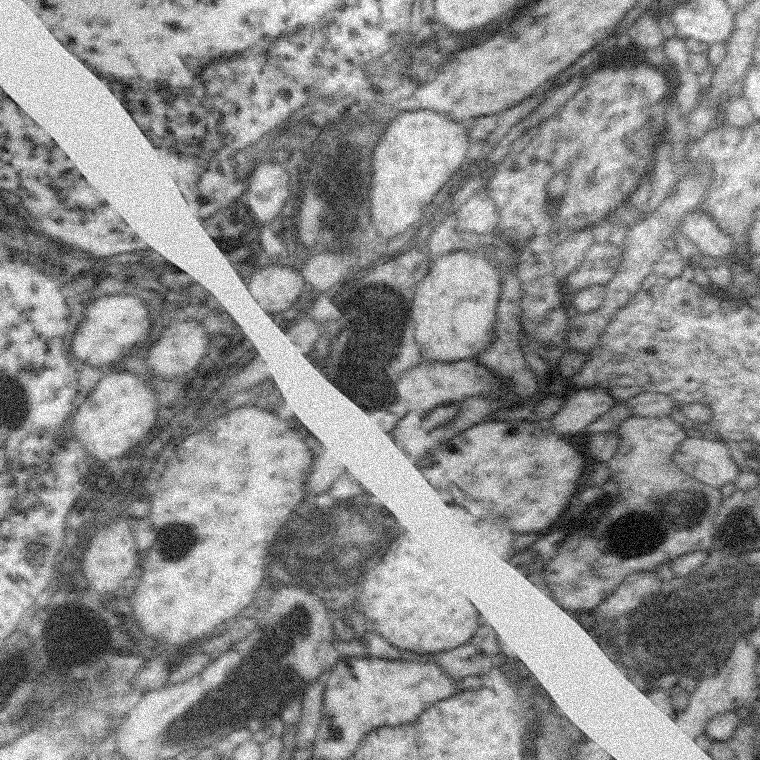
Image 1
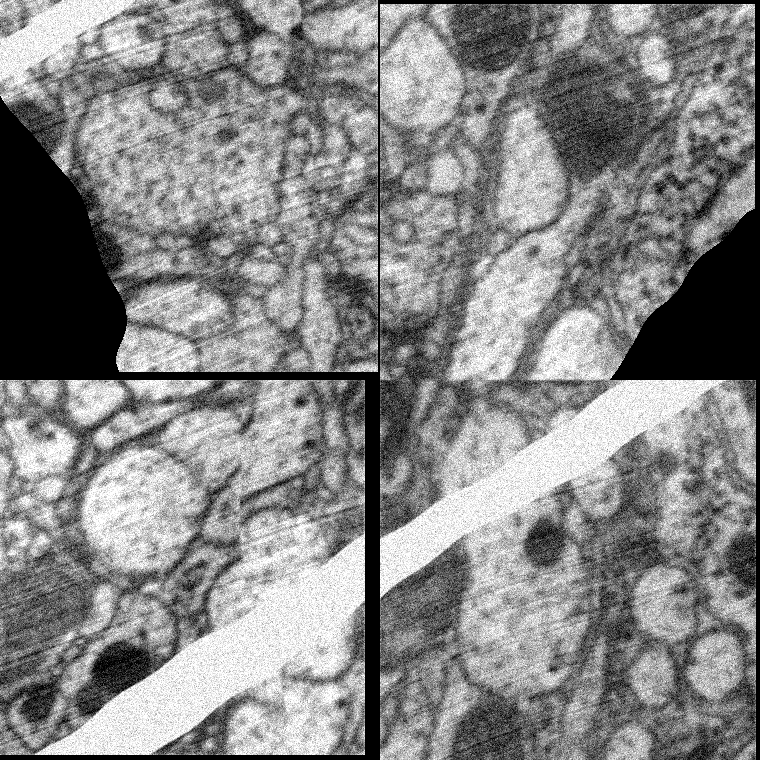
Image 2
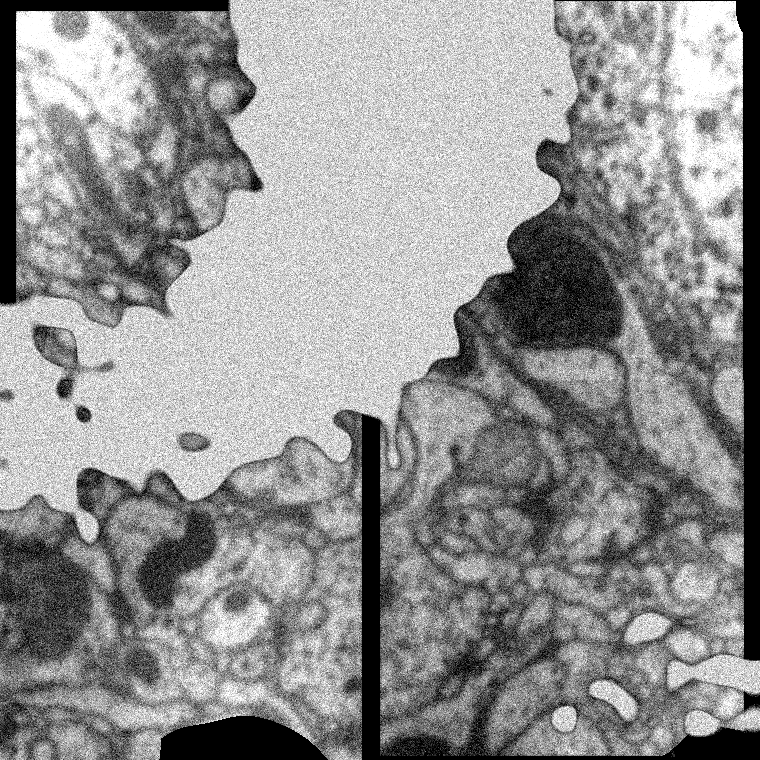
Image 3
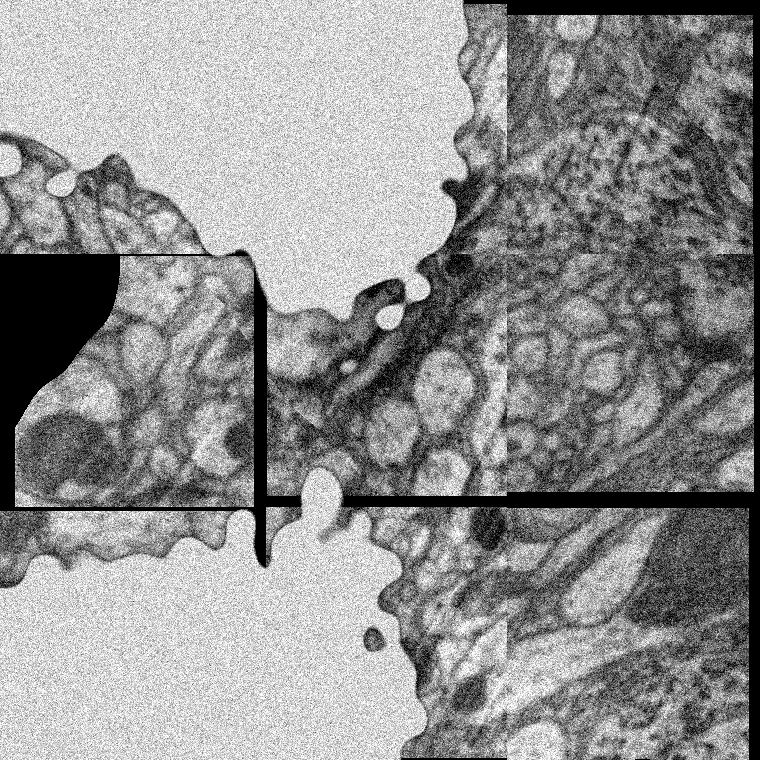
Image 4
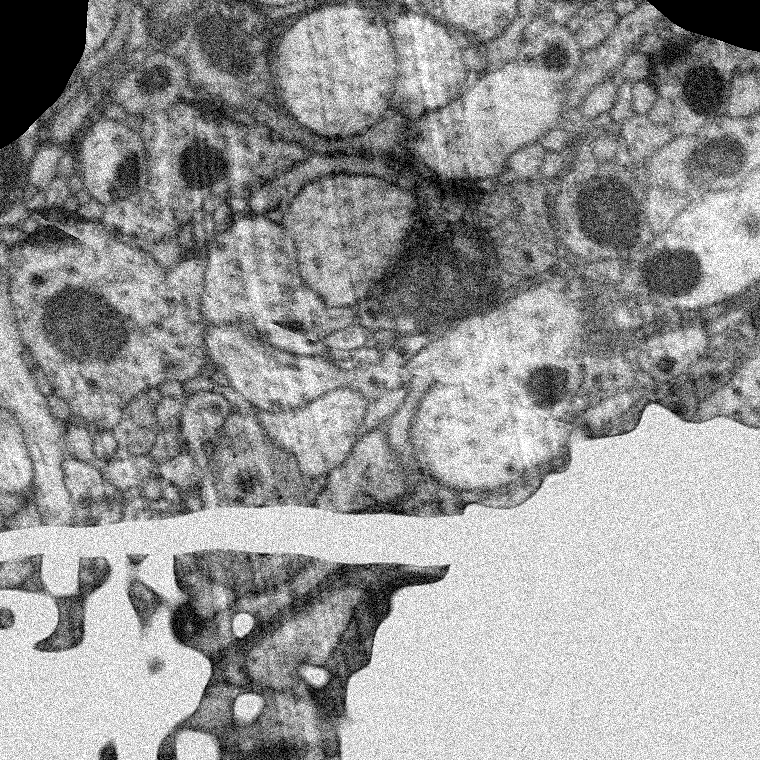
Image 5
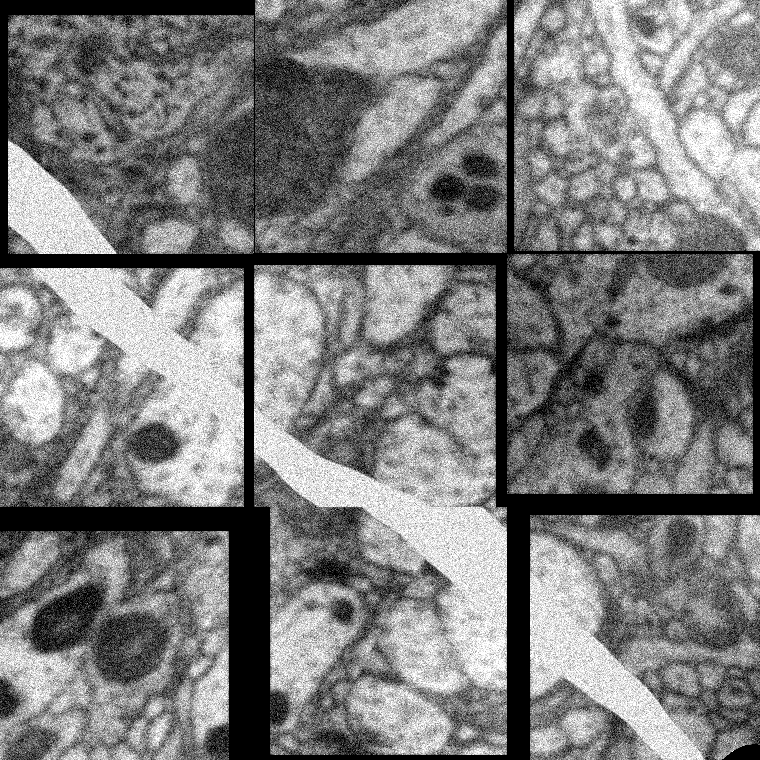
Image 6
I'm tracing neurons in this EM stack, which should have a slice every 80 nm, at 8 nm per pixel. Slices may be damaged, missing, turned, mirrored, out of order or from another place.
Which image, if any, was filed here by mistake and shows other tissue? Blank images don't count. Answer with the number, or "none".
none

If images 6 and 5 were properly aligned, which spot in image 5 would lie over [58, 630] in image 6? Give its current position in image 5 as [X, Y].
[671, 270]

